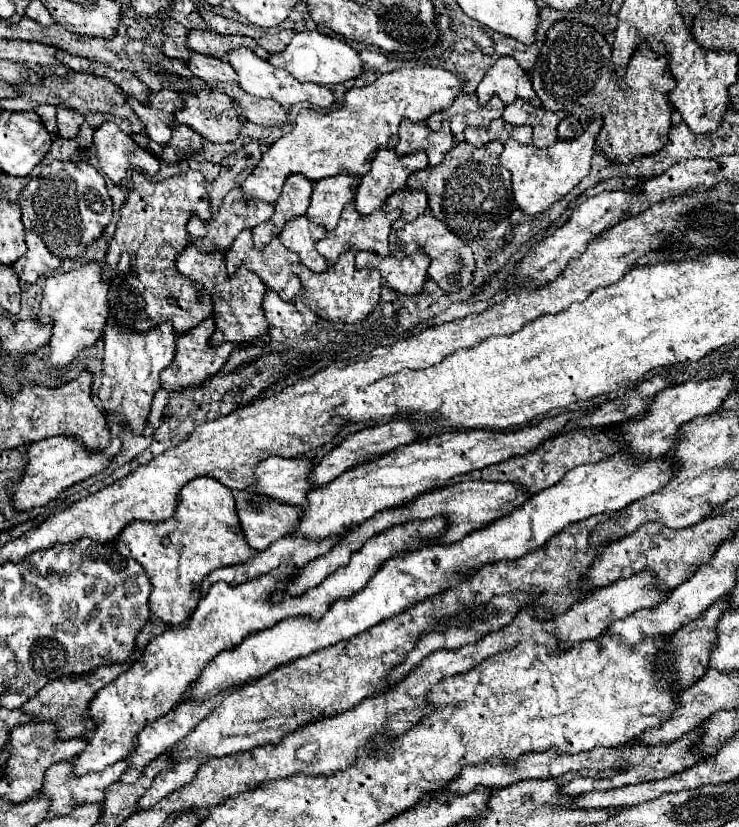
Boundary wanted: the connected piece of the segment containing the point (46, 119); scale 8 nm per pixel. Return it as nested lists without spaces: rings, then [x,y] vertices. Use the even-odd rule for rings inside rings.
[[[43,105],[43,107],[39,107],[37,109],[37,115],[41,117],[41,121],[43,121],[43,125],[49,129],[49,133],[53,133],[53,135],[57,135],[57,123],[55,123],[55,107],[51,105]]]

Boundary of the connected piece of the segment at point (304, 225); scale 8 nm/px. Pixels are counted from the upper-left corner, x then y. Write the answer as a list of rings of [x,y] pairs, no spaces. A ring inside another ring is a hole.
[[[297,217],[297,221],[289,221],[289,225],[281,231],[279,239],[285,249],[299,255],[301,263],[313,273],[323,273],[327,269],[323,257],[315,251],[315,243],[325,237],[325,229],[317,229],[307,217]]]

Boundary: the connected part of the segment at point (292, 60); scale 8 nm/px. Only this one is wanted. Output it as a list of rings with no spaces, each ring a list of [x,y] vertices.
[[[303,31],[293,37],[289,47],[283,53],[275,53],[269,57],[269,63],[275,67],[285,67],[295,79],[309,81],[317,85],[337,85],[349,79],[357,79],[363,73],[363,61],[359,53],[337,37],[323,35],[319,31]]]

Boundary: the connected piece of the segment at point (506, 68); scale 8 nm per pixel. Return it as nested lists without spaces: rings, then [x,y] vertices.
[[[501,57],[483,77],[475,91],[481,105],[487,105],[487,101],[493,95],[499,95],[499,99],[505,105],[511,105],[515,99],[523,99],[533,103],[537,95],[533,93],[529,75],[513,61],[511,57]]]

